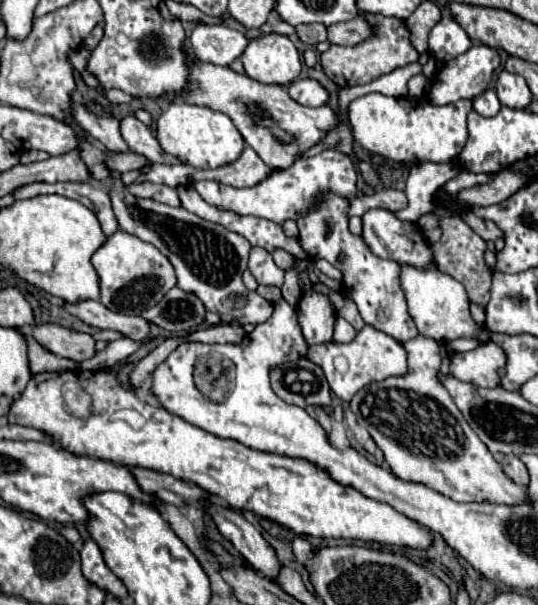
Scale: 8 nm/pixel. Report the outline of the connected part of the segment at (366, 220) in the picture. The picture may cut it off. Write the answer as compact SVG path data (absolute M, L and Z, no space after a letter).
M369 209L365 211L363 219L363 241L367 247L381 259L391 259L399 265L411 265L417 269L429 269L433 267L433 251L431 245L427 243L423 231L415 227L411 221L399 221L391 211L387 209Z

